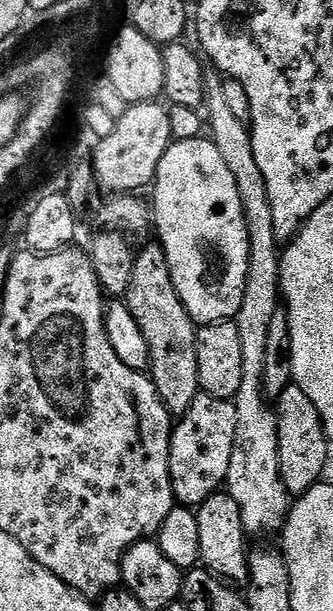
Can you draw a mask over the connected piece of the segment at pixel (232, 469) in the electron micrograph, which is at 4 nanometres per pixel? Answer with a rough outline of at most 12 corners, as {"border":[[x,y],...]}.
{"border":[[206,73],[207,130],[249,233],[235,319],[243,380],[224,489],[246,535],[276,535],[291,496],[263,392],[281,250],[250,127]]}

